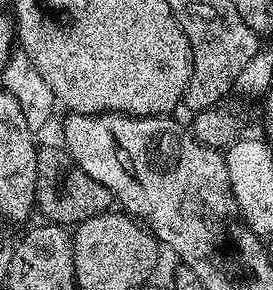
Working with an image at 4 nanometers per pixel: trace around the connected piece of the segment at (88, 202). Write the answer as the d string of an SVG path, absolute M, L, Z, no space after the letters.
M62 147L39 148L37 158L37 190L35 206L44 221L64 226L74 226L85 222L85 218L93 218L102 212L112 211L113 197L101 182L89 178L85 170L73 162L73 158Z

